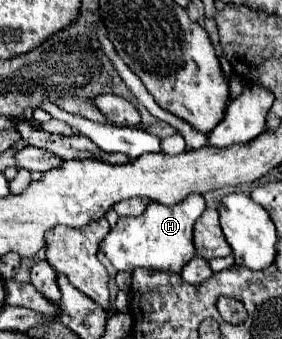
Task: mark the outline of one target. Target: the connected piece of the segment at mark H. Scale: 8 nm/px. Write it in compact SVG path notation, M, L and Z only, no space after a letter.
M190 194L176 206L164 206L150 202L148 210L138 218L118 218L118 224L102 242L102 250L110 258L116 270L132 272L140 266L152 266L156 270L166 270L178 274L180 268L196 256L192 244L192 226L206 210L206 200L200 194Z

